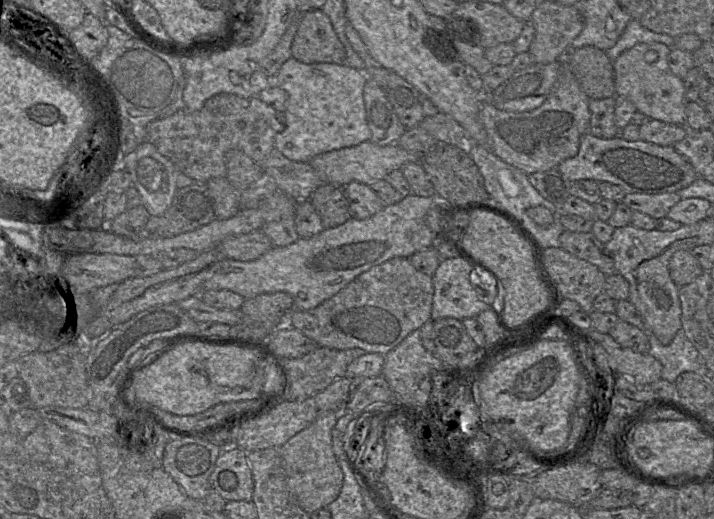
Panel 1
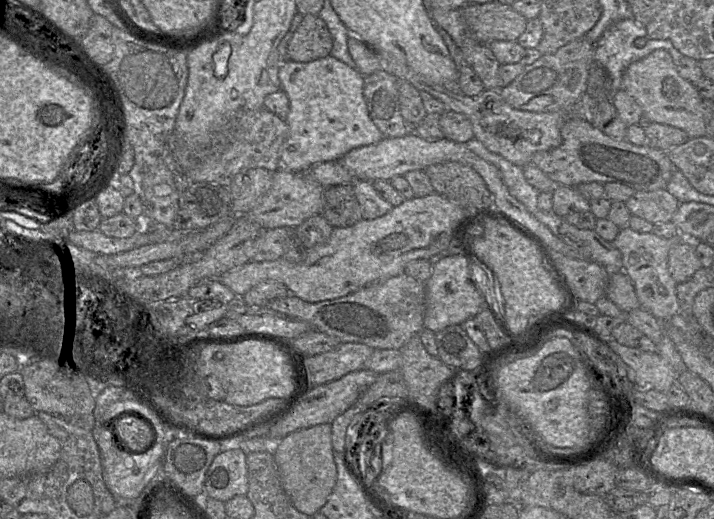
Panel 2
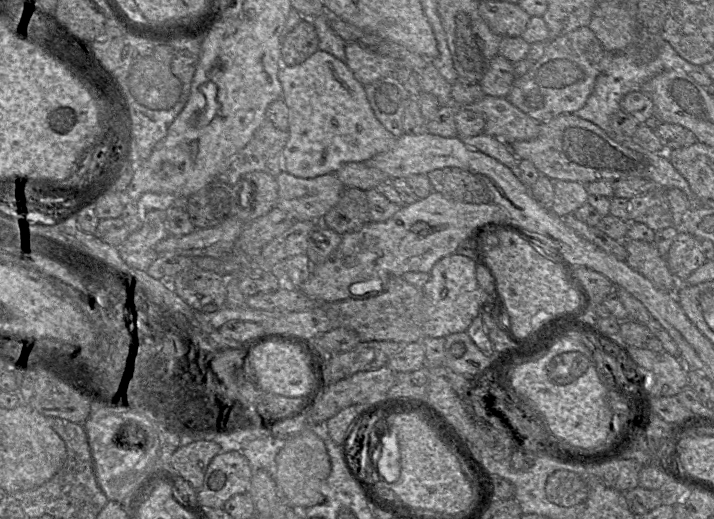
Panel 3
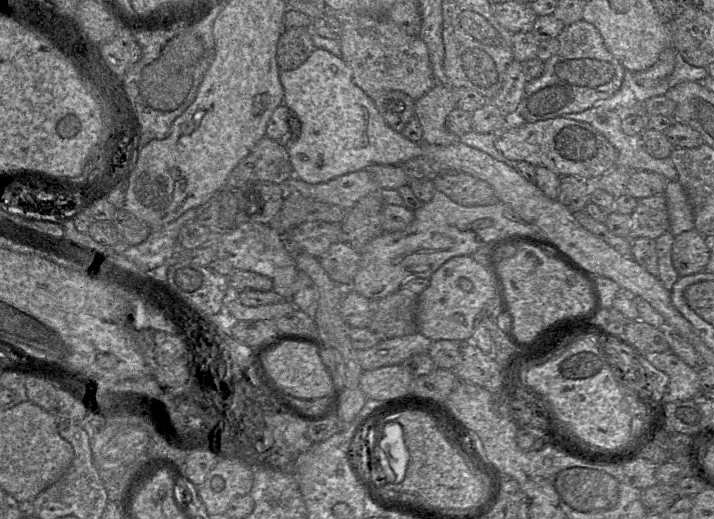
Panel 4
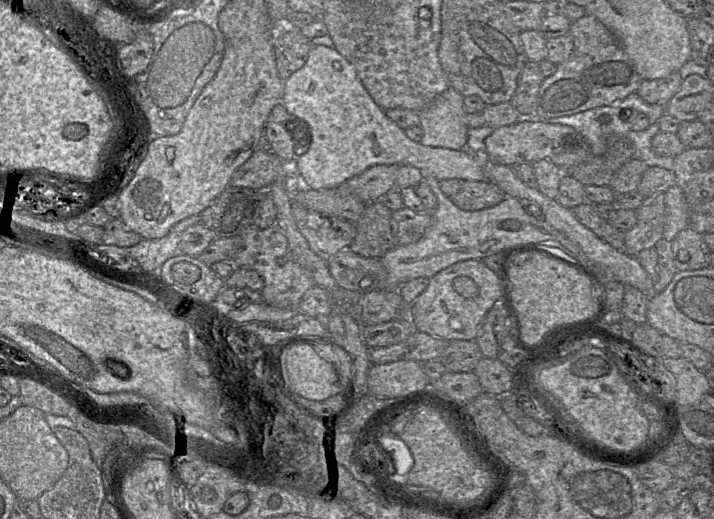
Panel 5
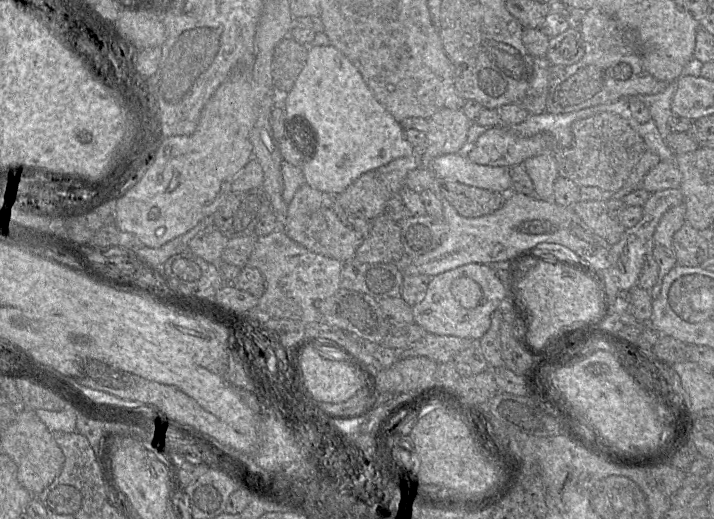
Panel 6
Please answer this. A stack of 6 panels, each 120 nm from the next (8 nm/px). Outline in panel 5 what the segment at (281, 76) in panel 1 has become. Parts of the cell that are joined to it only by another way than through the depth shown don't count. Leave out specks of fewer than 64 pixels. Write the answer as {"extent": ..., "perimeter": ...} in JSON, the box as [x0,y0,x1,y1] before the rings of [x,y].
{"extent":[282,46,486,189],"perimeter":[[[313,46],[303,67],[284,81],[282,104],[291,116],[299,117],[306,123],[302,144],[295,143],[296,157],[291,167],[303,186],[313,189],[333,189],[347,180],[375,165],[411,165],[436,179],[463,179],[483,181],[486,179],[485,152],[452,150],[443,147],[425,146],[408,138],[405,131],[392,121],[385,111],[376,104],[360,81],[355,67],[335,48]]]}

